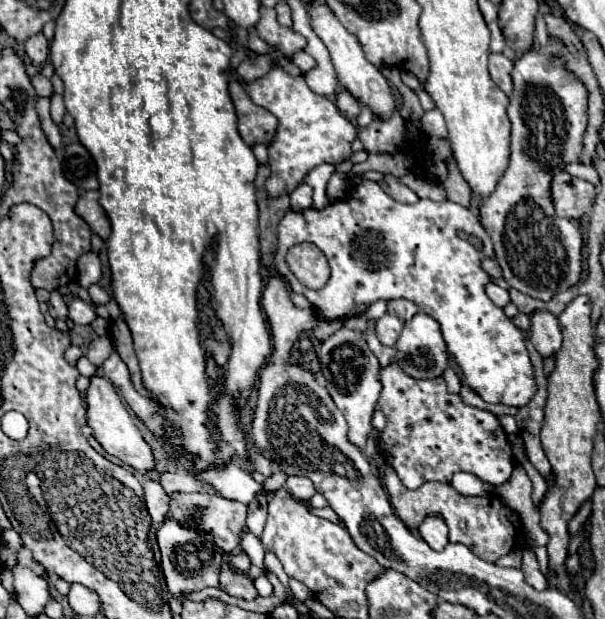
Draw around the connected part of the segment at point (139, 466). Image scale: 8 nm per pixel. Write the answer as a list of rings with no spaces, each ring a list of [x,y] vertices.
[[[92,376],[90,378],[90,388],[86,390],[86,398],[88,398],[88,412],[86,412],[88,426],[92,426],[94,438],[102,444],[102,448],[108,454],[120,458],[122,462],[126,462],[128,466],[132,466],[132,468],[136,468],[136,470],[140,470],[144,474],[154,470],[156,464],[154,464],[152,450],[146,444],[146,440],[142,438],[140,430],[134,426],[128,410],[120,402],[120,398],[118,398],[114,386],[110,384],[110,380],[104,378],[104,376]]]

